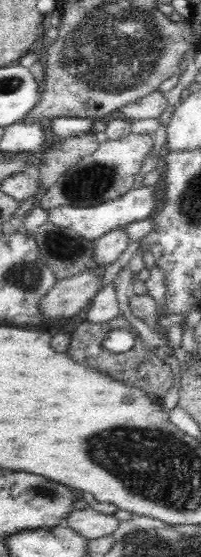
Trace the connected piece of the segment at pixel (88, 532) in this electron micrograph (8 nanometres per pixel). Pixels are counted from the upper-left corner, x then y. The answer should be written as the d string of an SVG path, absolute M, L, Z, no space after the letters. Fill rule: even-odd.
M91 507L71 511L63 522L63 526L77 532L85 540L95 540L108 536L119 520L114 519L112 515L103 515L93 511Z

